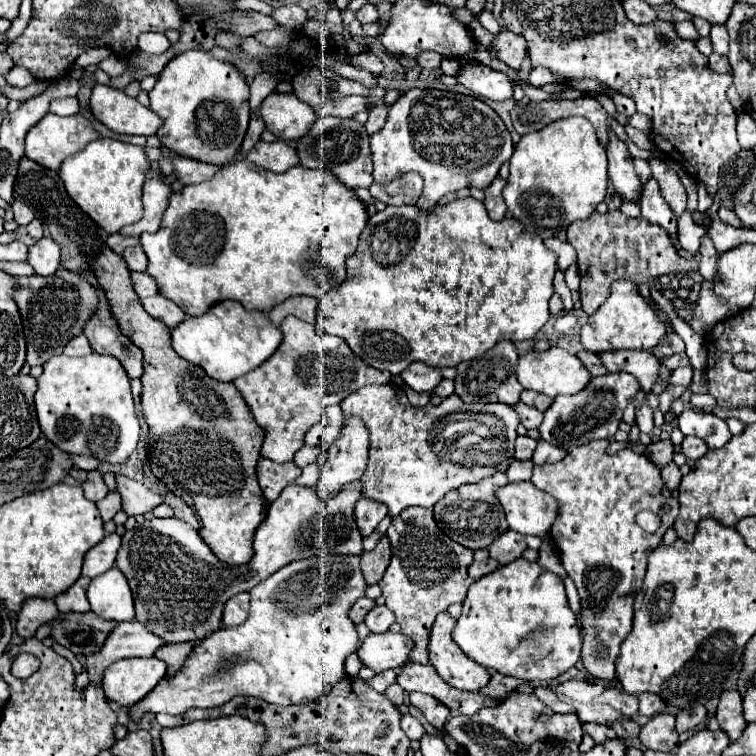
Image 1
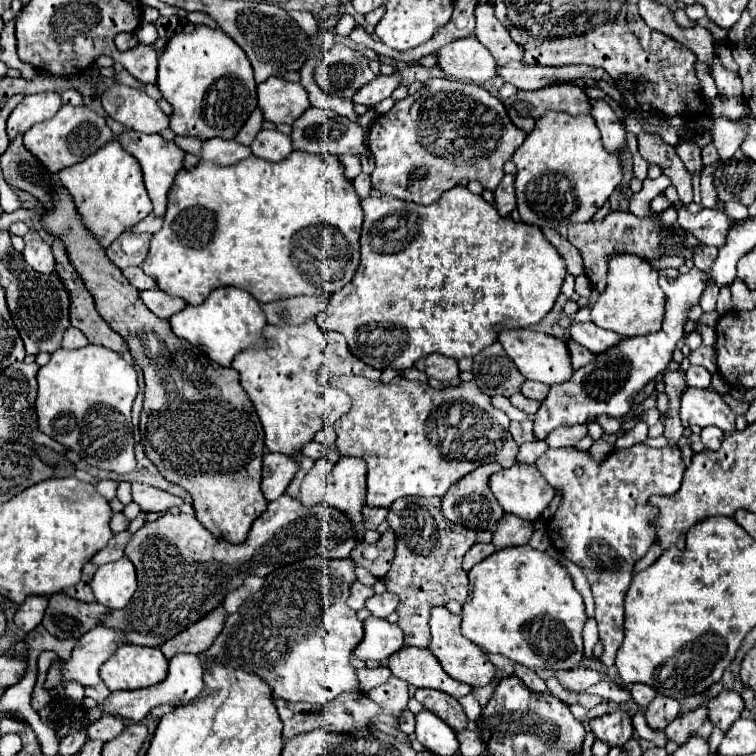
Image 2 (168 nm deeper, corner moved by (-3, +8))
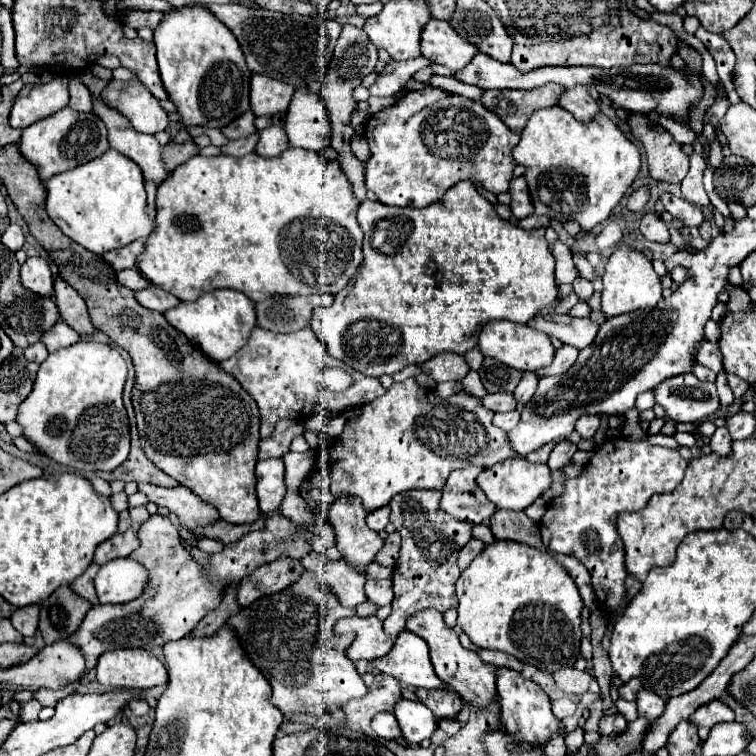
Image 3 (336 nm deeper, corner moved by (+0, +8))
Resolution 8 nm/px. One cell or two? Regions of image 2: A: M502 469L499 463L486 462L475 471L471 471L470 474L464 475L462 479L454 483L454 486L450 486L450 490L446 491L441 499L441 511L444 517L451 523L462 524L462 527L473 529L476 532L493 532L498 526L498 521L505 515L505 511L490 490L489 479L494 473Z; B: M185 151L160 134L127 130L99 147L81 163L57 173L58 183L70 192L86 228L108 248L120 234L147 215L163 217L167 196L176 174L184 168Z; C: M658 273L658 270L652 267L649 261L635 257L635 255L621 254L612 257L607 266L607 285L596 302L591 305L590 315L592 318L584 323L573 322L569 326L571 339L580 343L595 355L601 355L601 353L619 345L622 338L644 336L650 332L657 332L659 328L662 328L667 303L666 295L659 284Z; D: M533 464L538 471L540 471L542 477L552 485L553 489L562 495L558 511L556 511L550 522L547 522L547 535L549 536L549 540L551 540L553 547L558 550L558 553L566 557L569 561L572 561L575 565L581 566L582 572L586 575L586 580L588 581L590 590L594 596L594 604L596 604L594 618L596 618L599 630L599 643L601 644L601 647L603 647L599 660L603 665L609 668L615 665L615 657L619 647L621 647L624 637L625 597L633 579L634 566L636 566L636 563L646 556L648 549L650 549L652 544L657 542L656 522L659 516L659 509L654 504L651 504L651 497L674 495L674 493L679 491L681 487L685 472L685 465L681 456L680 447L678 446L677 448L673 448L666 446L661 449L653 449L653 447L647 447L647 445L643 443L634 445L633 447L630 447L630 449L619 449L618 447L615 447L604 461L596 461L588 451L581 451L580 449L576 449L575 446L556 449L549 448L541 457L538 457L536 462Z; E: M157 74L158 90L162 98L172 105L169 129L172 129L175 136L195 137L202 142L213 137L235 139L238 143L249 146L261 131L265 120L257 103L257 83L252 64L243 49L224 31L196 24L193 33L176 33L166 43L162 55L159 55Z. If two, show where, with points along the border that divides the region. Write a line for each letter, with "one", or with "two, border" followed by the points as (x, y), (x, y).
A: one
B: two, border (117, 137), (121, 146), (137, 160), (141, 168), (144, 186), (152, 203), (151, 213)
C: two, border (590, 321), (607, 329), (623, 337)
D: one
E: two, border (258, 108), (249, 115), (234, 138)

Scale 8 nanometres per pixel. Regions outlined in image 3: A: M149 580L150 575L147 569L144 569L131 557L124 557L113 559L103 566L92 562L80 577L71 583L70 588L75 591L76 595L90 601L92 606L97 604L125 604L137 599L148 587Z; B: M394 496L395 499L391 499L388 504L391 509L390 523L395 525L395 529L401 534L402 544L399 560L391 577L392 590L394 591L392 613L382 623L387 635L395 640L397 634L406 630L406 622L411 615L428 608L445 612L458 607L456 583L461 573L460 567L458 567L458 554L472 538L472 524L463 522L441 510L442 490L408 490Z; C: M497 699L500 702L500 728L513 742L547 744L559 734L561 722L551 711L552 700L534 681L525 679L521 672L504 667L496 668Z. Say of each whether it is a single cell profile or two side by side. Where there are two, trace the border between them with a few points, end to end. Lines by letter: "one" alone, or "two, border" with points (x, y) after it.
A: two, border (100, 566), (93, 579), (96, 596), (100, 603)
B: one
C: one

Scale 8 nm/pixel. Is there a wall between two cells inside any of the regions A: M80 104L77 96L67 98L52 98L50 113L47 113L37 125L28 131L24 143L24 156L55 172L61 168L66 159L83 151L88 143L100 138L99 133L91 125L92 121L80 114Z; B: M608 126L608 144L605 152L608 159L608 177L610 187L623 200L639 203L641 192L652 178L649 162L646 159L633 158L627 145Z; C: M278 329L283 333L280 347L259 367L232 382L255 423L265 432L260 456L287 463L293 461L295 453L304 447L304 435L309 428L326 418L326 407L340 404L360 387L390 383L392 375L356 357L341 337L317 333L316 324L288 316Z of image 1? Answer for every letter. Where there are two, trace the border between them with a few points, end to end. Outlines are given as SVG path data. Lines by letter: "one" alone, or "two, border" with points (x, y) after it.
A: two, border (50, 113), (60, 115), (79, 113)
B: two, border (634, 158), (633, 168), (640, 182), (640, 192)
C: one

